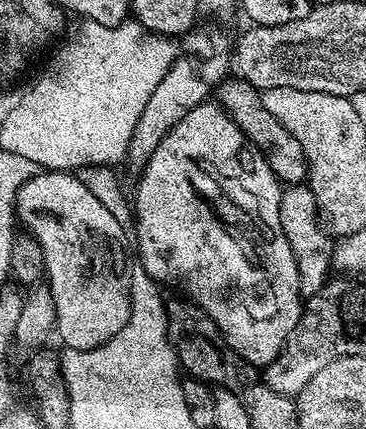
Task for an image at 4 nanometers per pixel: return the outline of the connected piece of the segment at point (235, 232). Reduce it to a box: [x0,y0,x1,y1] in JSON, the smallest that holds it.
[134,100,302,368]

